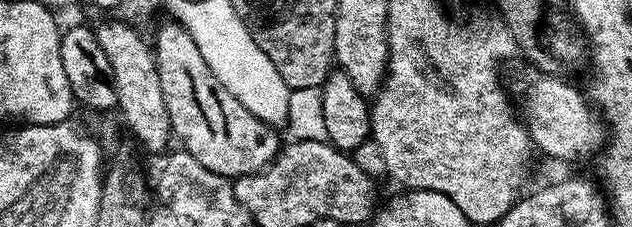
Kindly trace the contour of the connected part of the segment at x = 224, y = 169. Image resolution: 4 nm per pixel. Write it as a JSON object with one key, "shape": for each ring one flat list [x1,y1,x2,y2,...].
{"shape":[[167,21,167,24,156,33,153,38,153,50,155,52,155,64,157,65,157,77,161,77,161,93,165,93,165,109,169,109,169,121,174,138,181,142,182,150,188,151,205,169,213,169,213,173,226,175,234,181,241,175,252,175,274,163,275,156,281,150,279,143,280,132,267,123,263,123,217,77,213,77,213,69,205,65,205,57,201,57,201,49,197,49,197,41,189,37,185,28,177,22]]}

